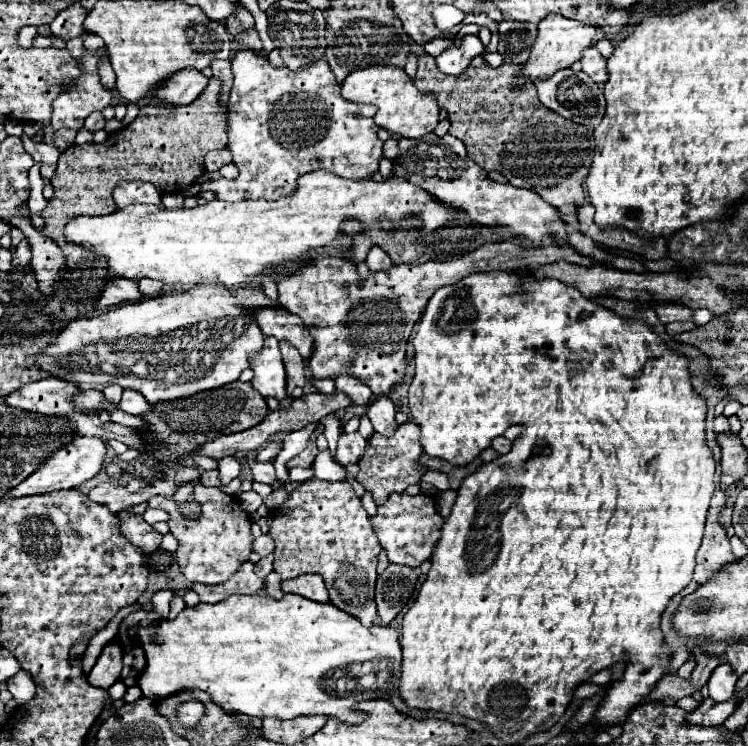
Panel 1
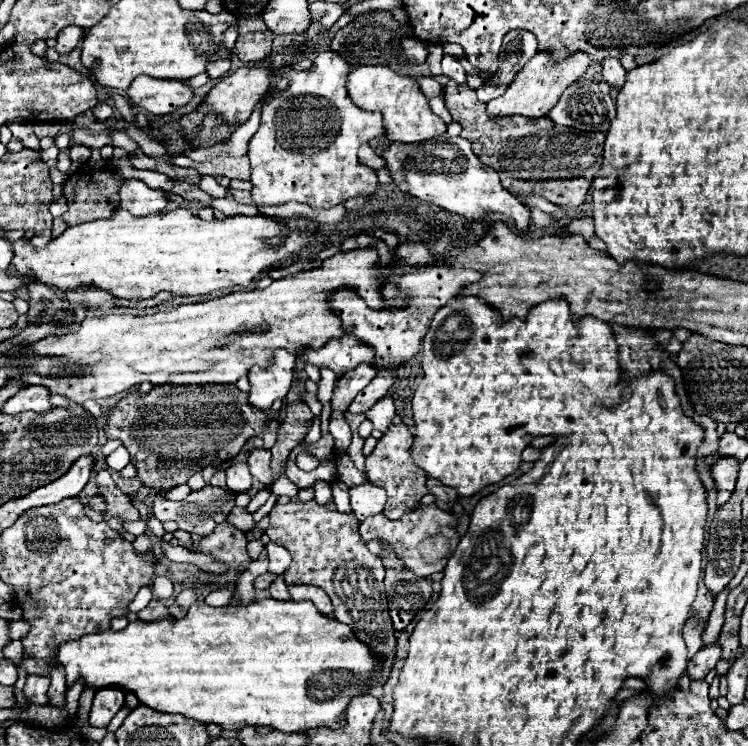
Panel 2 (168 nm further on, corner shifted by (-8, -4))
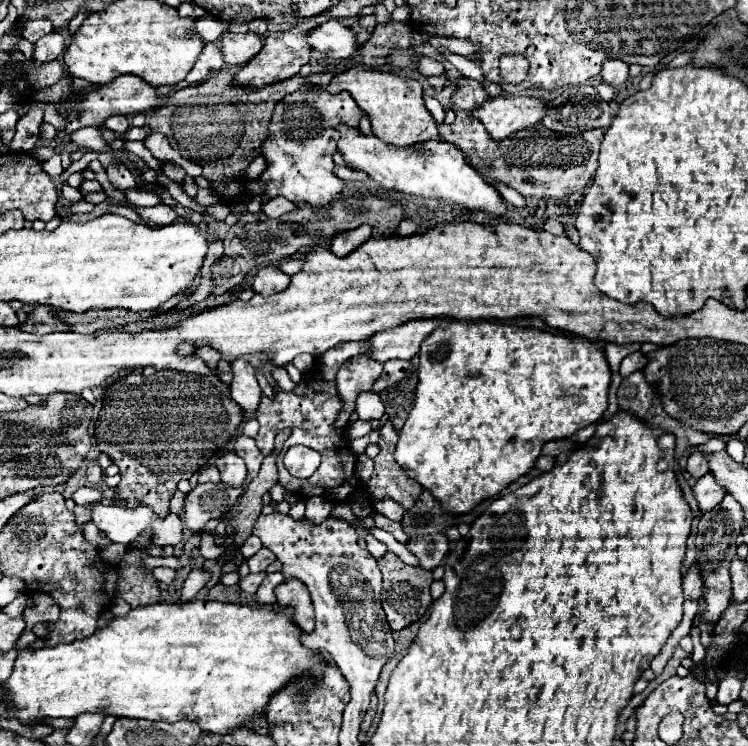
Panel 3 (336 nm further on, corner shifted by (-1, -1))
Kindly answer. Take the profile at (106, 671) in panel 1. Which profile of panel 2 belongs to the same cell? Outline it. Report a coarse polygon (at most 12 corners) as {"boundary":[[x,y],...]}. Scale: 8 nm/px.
{"boundary":[[119,688],[95,692],[89,724],[105,728],[121,710]]}

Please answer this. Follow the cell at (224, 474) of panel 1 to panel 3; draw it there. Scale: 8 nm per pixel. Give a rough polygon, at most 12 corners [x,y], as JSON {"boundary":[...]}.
{"boundary":[[234,451],[216,461],[222,483],[242,487],[246,465]]}

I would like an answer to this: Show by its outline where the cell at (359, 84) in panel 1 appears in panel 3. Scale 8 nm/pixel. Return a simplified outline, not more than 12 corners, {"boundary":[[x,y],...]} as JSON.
{"boundary":[[352,67],[348,91],[374,135],[396,147],[440,137],[418,79]]}

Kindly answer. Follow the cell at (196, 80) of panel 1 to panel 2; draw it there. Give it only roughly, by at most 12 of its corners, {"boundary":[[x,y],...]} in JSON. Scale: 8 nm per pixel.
{"boundary":[[137,76],[125,94],[151,114],[169,114],[193,98],[183,82]]}

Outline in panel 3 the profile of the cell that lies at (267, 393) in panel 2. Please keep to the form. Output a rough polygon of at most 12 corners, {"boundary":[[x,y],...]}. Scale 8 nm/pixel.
{"boundary":[[244,359],[230,363],[232,399],[256,411],[262,389],[256,369]]}

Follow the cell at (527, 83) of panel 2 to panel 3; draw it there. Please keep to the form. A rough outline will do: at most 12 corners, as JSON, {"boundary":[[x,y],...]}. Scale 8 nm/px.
{"boundary":[[500,97],[472,115],[494,141],[532,127],[548,113],[538,97]]}

